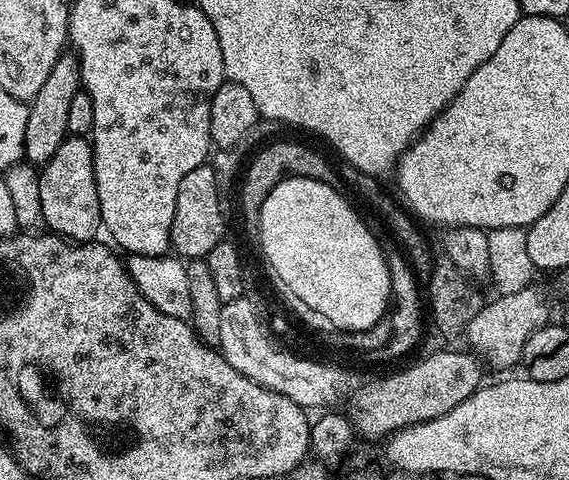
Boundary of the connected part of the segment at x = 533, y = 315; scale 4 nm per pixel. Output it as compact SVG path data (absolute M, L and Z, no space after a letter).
M529 287L524 290L515 291L514 294L504 296L494 296L492 302L481 304L478 315L470 319L466 330L466 338L473 350L489 366L493 365L496 369L508 369L520 365L520 356L526 347L526 339L534 335L543 325L549 324L548 301L536 290L536 287Z

